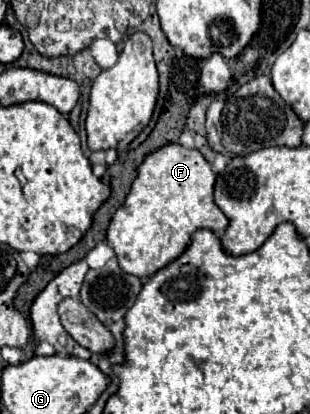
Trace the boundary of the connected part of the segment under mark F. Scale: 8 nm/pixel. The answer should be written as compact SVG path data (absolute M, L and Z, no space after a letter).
M165 144L157 152L149 154L141 164L137 178L133 180L125 204L115 212L107 230L107 244L115 250L119 258L119 266L127 274L149 278L161 268L169 266L187 250L195 230L209 228L213 232L223 232L229 224L229 218L215 204L215 180L217 180L217 172L213 172L211 164L197 148L185 148L181 144Z

